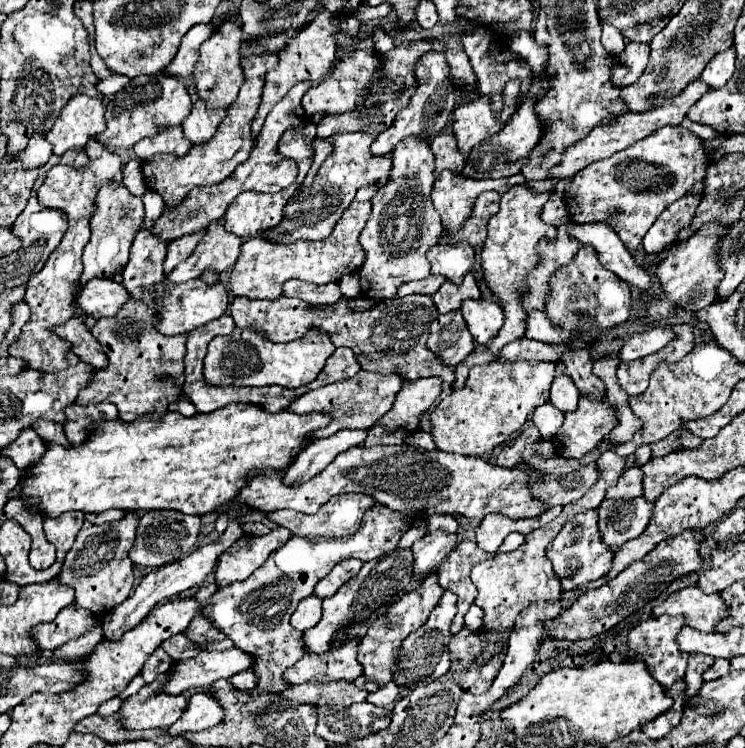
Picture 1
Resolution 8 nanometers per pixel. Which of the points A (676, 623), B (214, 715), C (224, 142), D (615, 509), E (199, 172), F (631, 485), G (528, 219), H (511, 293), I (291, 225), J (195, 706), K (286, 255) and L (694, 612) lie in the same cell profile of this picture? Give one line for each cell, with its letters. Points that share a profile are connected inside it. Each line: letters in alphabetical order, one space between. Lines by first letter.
A
B J
C E
D
F
G H
I
K
L

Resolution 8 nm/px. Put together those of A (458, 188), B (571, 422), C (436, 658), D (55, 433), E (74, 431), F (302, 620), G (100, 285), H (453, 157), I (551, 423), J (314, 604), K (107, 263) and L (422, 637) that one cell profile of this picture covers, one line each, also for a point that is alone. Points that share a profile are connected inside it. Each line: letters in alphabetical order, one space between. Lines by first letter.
A
B
C L
D
E
F J
G
H
I
K

